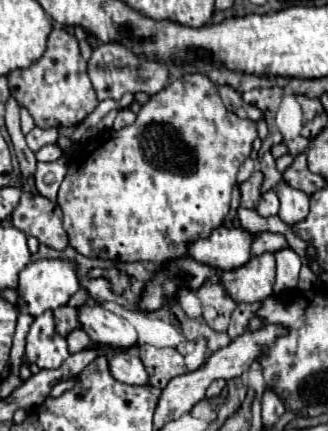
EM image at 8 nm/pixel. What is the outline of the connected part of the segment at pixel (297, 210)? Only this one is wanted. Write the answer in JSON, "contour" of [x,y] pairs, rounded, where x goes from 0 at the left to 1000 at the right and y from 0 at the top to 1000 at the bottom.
{"contour":[[[866,418],[848,427],[841,445],[848,445],[848,459],[854,459],[848,501],[866,520],[896,524],[939,501],[939,483],[945,483],[945,455],[939,450],[927,450],[921,441],[884,436]]]}

